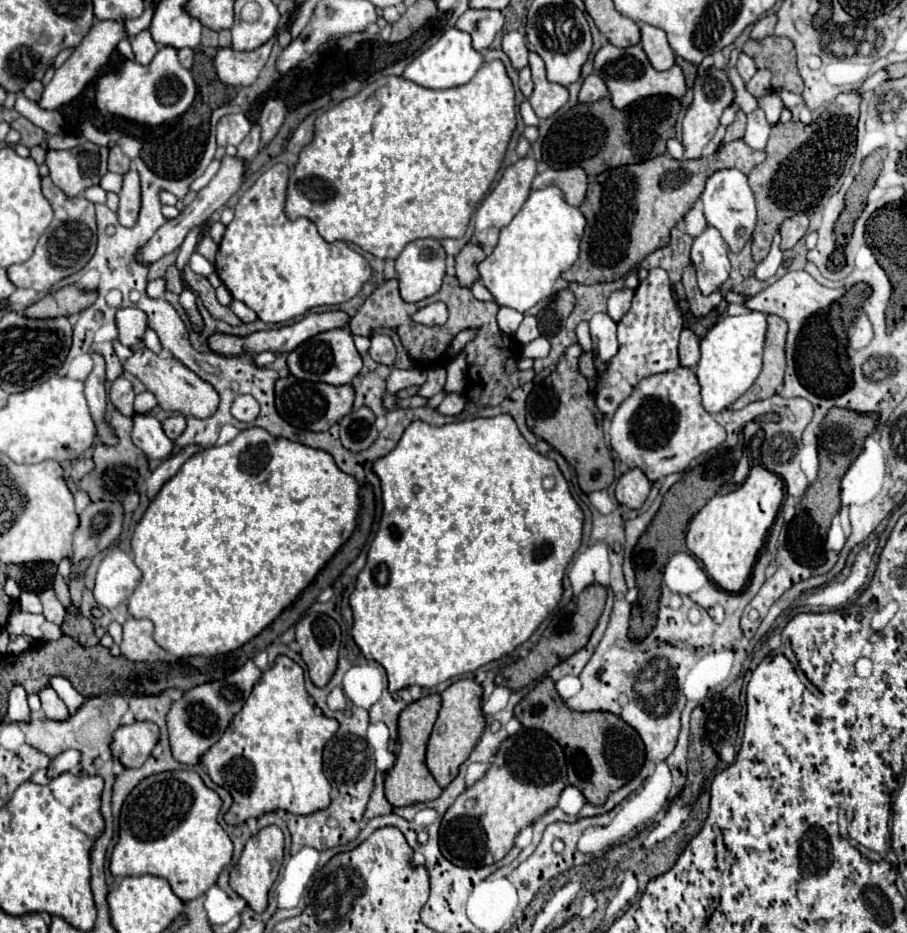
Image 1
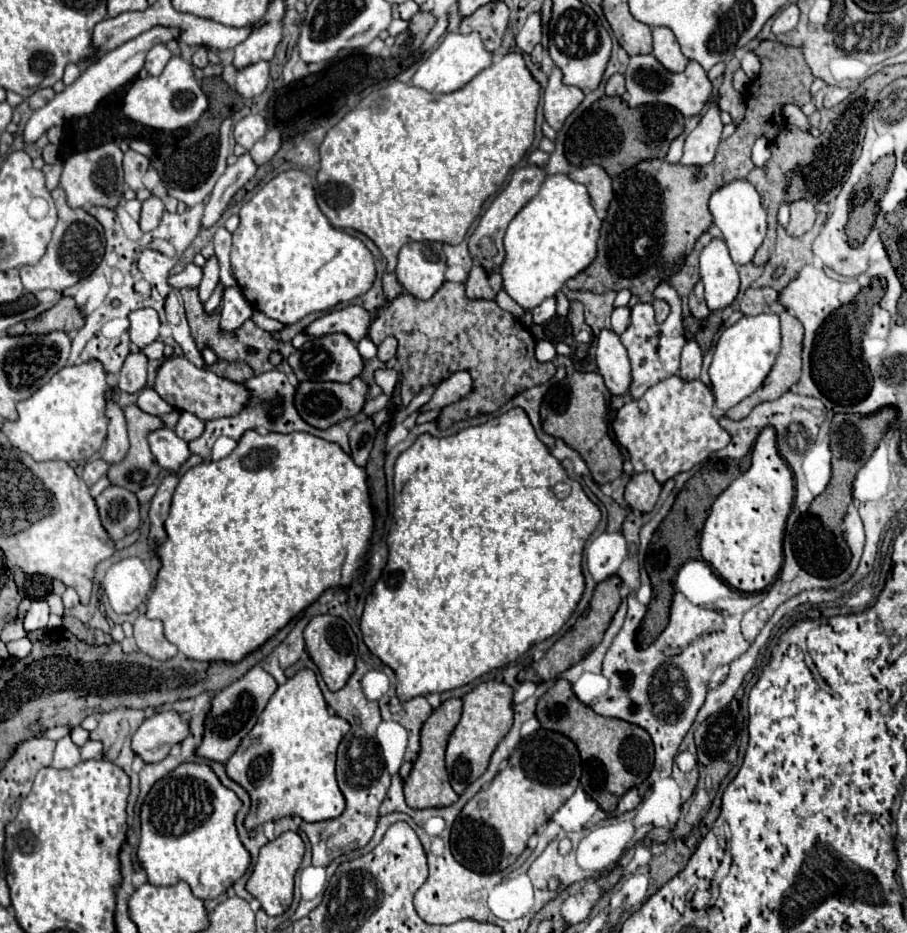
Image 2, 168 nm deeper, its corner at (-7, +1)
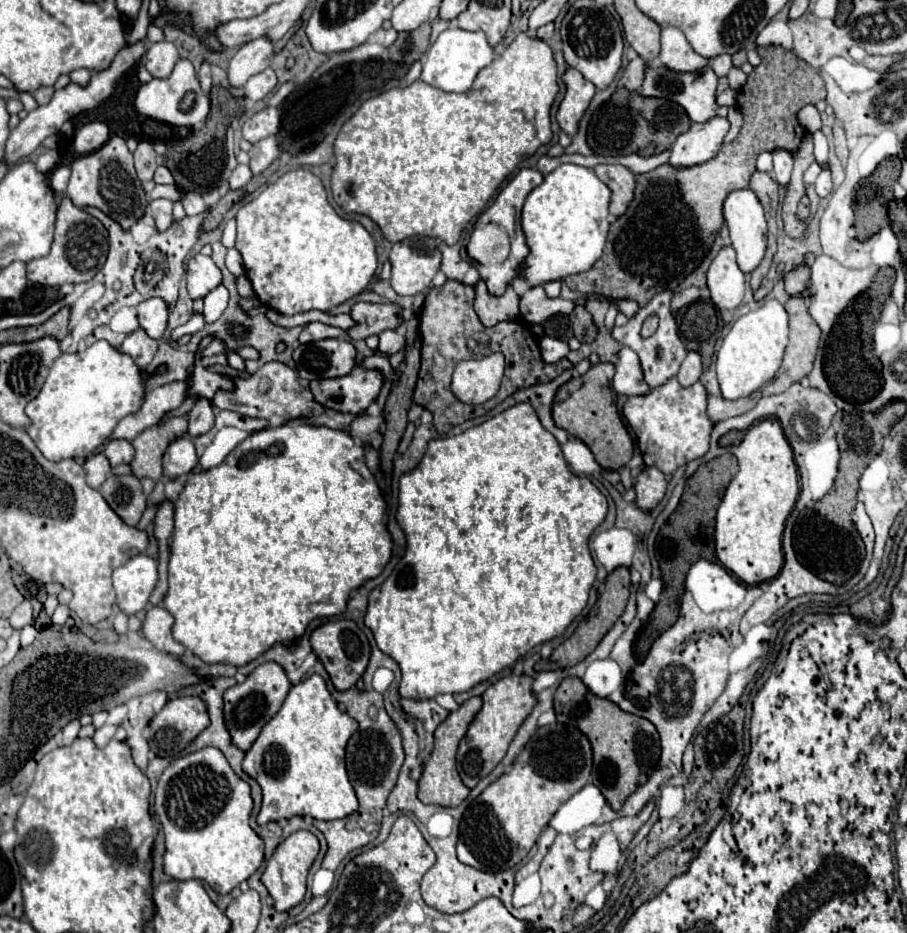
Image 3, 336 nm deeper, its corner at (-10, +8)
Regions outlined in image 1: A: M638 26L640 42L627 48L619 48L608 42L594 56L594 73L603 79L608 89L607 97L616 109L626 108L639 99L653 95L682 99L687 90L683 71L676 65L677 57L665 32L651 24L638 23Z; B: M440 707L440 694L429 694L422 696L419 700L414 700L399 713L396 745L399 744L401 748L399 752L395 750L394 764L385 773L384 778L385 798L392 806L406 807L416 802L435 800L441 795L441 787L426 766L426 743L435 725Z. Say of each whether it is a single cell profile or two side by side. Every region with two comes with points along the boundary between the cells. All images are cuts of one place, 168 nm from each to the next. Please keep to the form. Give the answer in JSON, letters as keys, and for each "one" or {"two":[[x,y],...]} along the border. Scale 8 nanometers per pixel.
{"A":{"two":[[638,42],[654,69],[664,70],[675,65]]},"B":"one"}

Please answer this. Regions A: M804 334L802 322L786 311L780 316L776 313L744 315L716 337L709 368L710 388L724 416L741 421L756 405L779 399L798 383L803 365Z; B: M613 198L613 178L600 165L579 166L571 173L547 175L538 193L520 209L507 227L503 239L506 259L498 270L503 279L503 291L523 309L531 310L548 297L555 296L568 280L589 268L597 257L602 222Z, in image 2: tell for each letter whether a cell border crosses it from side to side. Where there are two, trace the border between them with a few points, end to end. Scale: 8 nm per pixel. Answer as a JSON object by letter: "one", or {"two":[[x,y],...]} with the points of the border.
{"A":{"two":[[779,316],[780,348],[769,373],[755,391],[724,412]]},"B":{"two":[[566,174],[580,182],[587,189],[591,205],[595,213],[602,220]]}}

